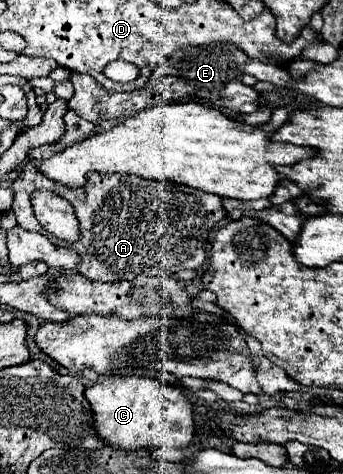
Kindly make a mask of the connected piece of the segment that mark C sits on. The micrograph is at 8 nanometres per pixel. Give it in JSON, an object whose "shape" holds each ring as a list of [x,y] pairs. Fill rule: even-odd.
{"shape":[[[104,377],[84,391],[92,413],[94,431],[110,447],[122,451],[162,447],[182,449],[192,443],[194,437],[194,411],[192,403],[182,395],[182,389],[166,387],[156,377]]]}

